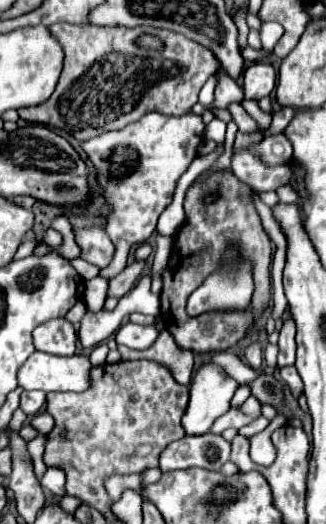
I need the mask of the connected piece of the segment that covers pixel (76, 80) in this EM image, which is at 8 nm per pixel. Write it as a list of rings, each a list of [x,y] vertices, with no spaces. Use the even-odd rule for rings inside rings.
[[[56,23],[50,31],[66,53],[62,77],[48,103],[44,101],[34,107],[18,109],[18,115],[30,123],[62,129],[78,141],[86,141],[110,129],[122,129],[150,111],[166,115],[190,113],[198,103],[202,85],[220,67],[210,49],[166,29],[144,25],[124,29]],[[142,33],[150,33],[164,41],[162,51],[138,49],[136,39]]]

